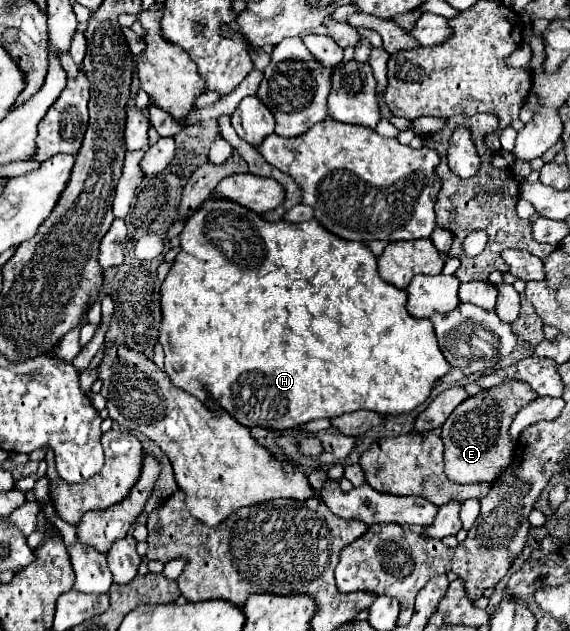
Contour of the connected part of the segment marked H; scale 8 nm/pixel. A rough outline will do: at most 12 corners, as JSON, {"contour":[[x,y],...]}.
{"contour":[[208,197],[164,371],[246,427],[450,371],[366,243]]}

